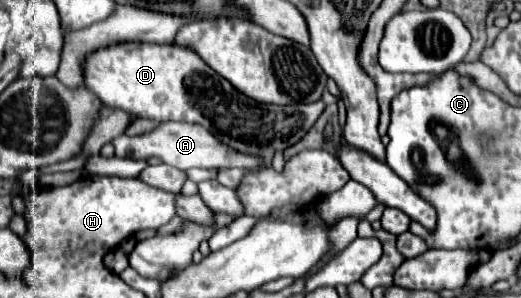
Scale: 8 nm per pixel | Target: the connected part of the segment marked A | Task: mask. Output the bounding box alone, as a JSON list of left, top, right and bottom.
[113,122,269,170]

